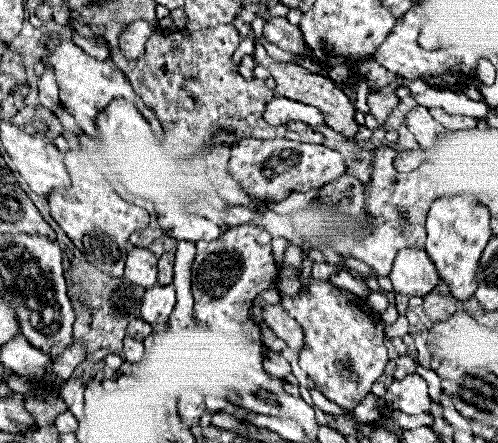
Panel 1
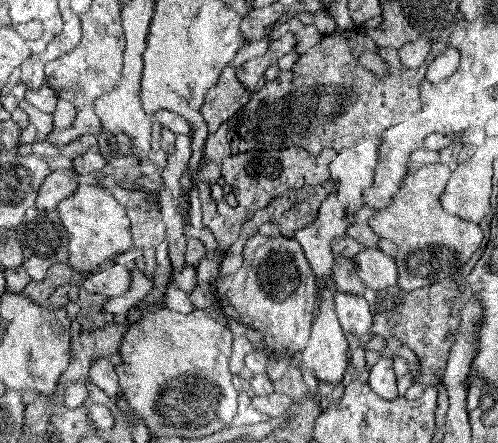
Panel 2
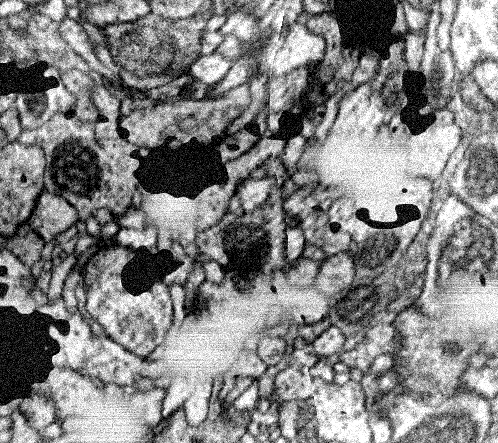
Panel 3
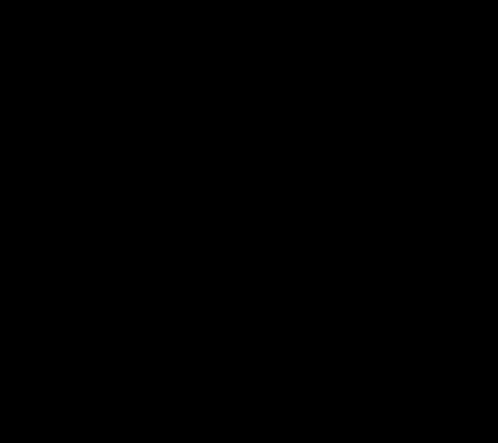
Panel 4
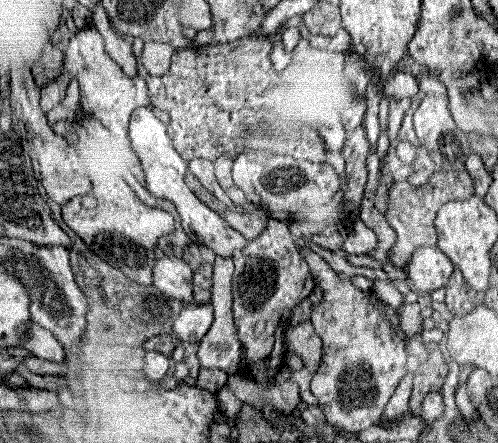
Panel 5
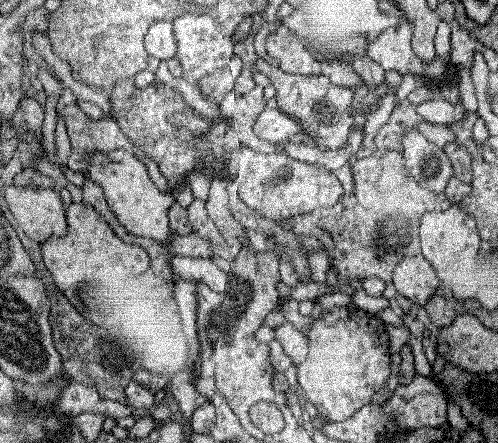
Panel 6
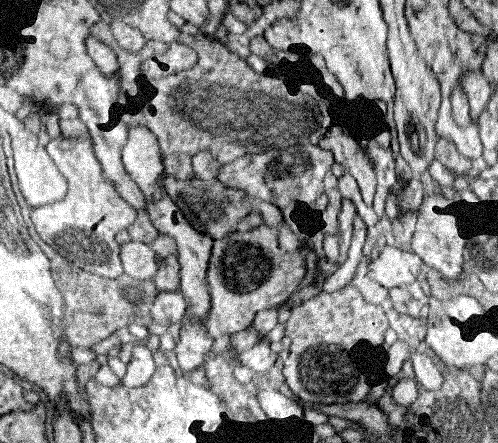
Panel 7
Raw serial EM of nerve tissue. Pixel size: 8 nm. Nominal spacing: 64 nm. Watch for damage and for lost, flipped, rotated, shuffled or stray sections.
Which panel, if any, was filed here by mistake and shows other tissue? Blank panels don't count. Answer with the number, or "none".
none

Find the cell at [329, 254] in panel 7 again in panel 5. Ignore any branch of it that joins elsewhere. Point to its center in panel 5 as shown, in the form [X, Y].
[359, 261]

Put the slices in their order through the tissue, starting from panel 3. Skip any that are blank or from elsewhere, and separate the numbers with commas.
3, 6, 1, 5, 2, 7

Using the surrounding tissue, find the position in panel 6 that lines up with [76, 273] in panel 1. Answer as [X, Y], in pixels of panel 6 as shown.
[65, 323]

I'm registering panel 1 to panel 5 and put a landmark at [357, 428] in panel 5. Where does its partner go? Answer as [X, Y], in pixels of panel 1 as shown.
[350, 409]

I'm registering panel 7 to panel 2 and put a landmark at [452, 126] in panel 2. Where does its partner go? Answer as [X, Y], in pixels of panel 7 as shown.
[47, 96]

